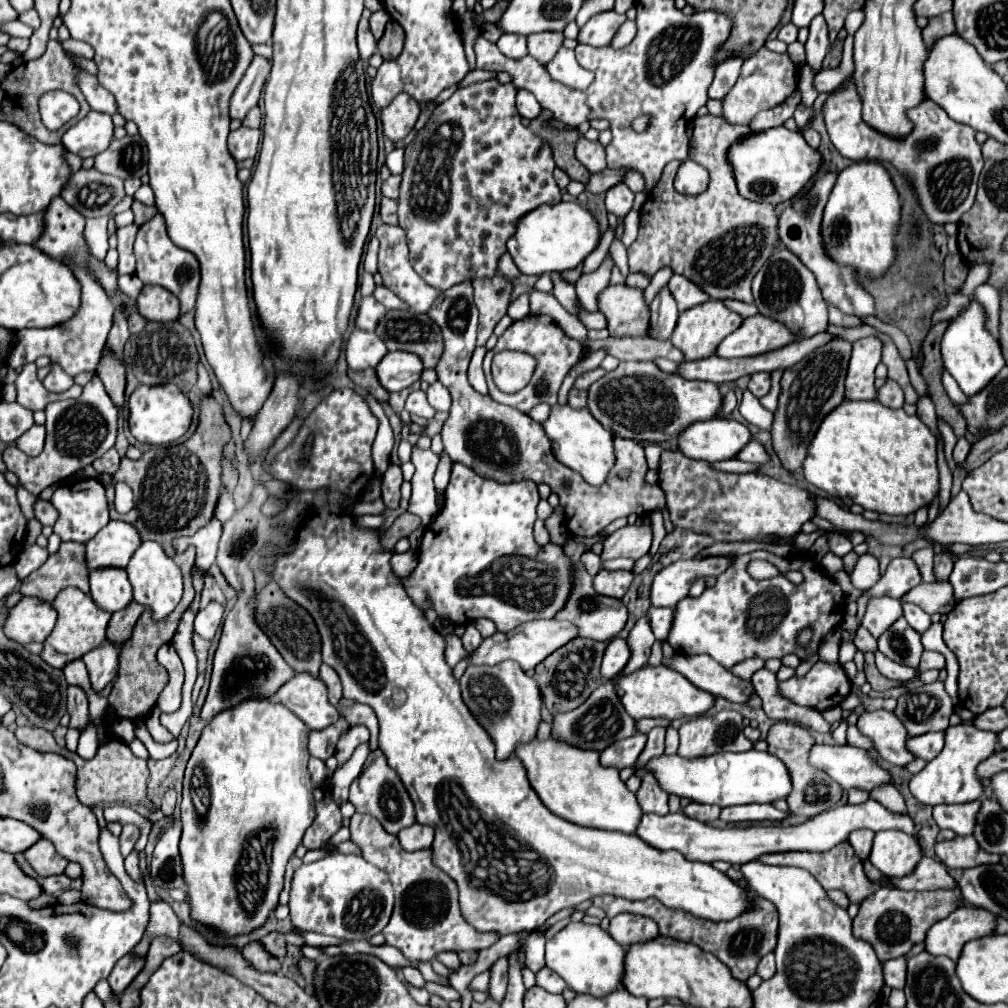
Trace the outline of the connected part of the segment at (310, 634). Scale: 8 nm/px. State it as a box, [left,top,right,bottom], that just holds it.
[256,582,322,676]

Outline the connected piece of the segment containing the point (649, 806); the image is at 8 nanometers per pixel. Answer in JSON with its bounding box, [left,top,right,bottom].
[636,774,668,814]

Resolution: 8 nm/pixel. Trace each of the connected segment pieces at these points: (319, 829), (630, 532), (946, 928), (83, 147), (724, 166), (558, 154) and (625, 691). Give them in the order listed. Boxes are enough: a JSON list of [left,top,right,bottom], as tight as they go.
[[302,790,342,850],[600,526,652,560],[924,906,996,960],[62,110,114,158],[628,114,778,302],[528,110,590,182],[616,664,716,720]]

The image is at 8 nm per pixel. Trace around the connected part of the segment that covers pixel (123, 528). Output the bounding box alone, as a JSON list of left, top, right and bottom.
[86,520,140,568]

